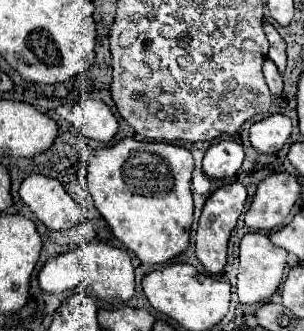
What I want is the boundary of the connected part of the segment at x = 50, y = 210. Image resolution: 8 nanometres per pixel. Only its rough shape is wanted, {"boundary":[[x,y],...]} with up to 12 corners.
{"boundary":[[30,174],[20,198],[52,230],[84,216],[64,186]]}

